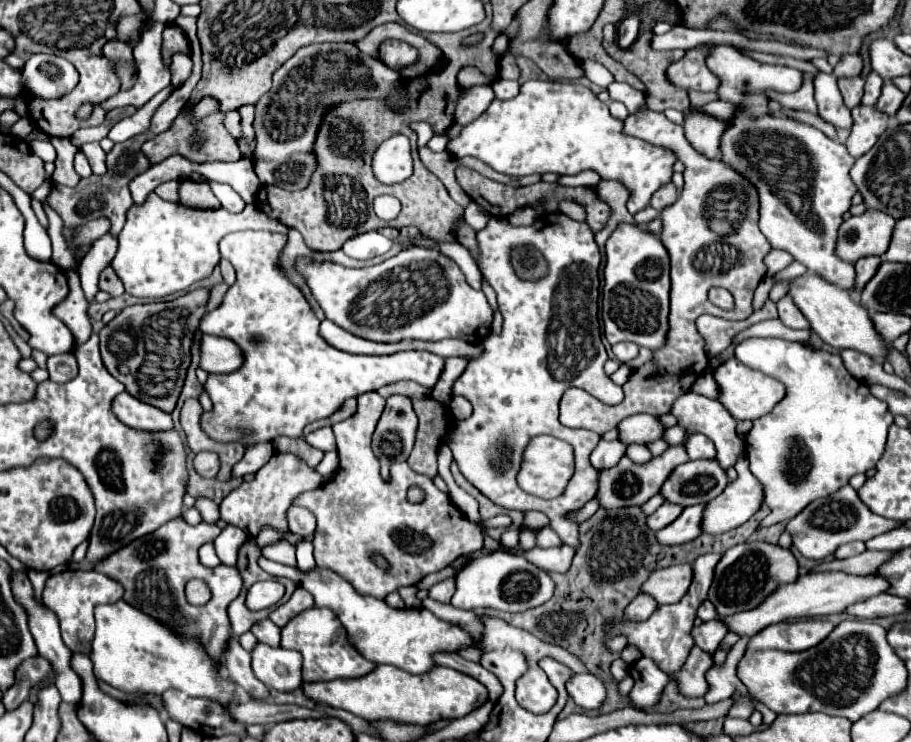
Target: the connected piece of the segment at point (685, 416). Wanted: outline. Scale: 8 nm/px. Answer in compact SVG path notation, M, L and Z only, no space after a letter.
M688 392L688 394L680 396L680 398L674 402L672 414L678 418L678 424L688 430L688 434L700 432L700 434L706 434L706 436L714 442L716 451L719 452L718 458L724 460L725 470L736 464L738 456L740 456L744 446L740 444L740 438L738 438L738 434L736 434L736 420L728 414L728 410L726 410L718 400L710 400L710 398L706 398L706 396Z

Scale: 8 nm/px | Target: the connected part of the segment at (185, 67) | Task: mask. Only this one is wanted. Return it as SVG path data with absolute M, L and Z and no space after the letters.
M174 54L172 56L172 64L170 64L170 72L172 72L172 86L178 88L182 86L182 82L186 82L186 78L190 78L192 74L192 60L186 54Z

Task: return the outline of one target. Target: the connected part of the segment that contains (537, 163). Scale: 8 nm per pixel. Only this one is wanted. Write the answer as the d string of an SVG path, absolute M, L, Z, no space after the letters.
M530 80L520 86L520 94L512 100L494 100L488 110L462 128L460 136L450 142L450 152L454 156L474 156L486 162L490 168L500 170L508 176L528 176L528 174L546 174L554 172L558 176L564 174L580 174L584 170L594 170L602 180L618 180L630 192L628 212L636 214L638 210L650 204L652 194L672 180L672 166L678 160L676 154L668 148L654 146L646 140L628 136L622 132L624 122L614 118L608 110L608 104L600 102L596 94L578 84L578 82L558 82L558 80Z

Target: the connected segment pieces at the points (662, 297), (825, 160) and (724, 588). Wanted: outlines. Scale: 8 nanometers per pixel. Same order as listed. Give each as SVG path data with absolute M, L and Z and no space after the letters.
M618 224L618 228L612 232L612 236L606 242L606 268L604 268L604 276L606 276L606 284L604 284L604 300L602 300L602 320L604 320L604 336L610 344L616 342L634 342L638 346L656 350L666 342L666 332L668 332L668 292L670 292L670 258L668 258L668 250L662 246L660 238L648 230L644 230L638 224Z
M716 46L706 64L722 80L718 88L720 100L740 106L722 136L722 160L758 188L762 234L772 248L792 254L808 272L852 292L856 288L854 264L836 256L834 242L842 214L848 212L850 200L858 192L848 174L856 160L844 144L824 136L820 130L792 118L770 116L768 98L762 94L766 88L796 92L804 82L804 74L796 68L760 64L732 46Z
M744 542L726 550L722 560L718 562L714 572L714 582L708 592L708 600L716 606L720 616L738 614L742 610L752 610L754 606L758 606L758 602L762 602L762 598L766 598L766 594L772 594L780 584L790 584L796 578L798 578L798 562L788 548L782 548L778 544L768 544L768 542Z

